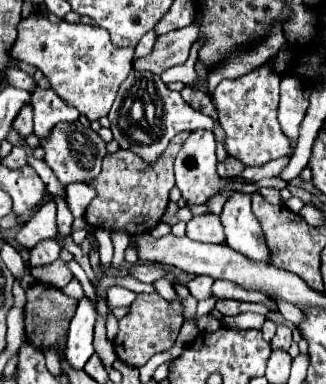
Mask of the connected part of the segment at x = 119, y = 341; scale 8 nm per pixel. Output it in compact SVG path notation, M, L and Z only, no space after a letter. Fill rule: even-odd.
M157 292L137 294L135 302L129 306L129 314L119 320L119 334L113 340L119 360L123 360L127 366L141 368L151 356L165 352L175 344L183 322L183 302L179 296L173 302L167 302Z

